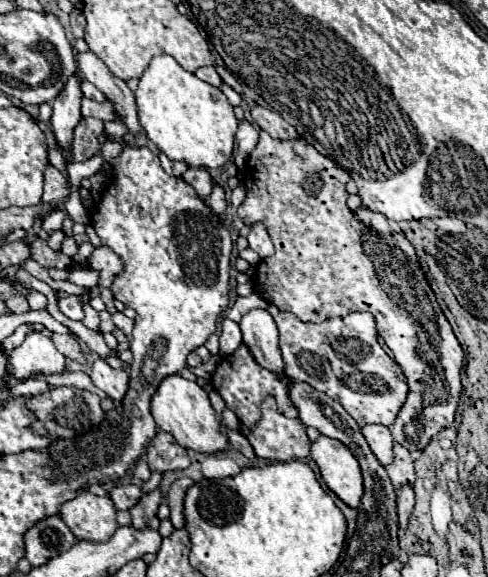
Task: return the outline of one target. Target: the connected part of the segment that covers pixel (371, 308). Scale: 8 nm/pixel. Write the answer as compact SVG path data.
M261 130L259 144L247 160L243 182L249 192L237 214L247 226L253 222L263 222L269 228L269 236L275 246L275 254L263 258L255 266L255 292L269 304L295 314L303 322L323 322L325 318L347 316L351 312L373 314L377 334L391 348L393 358L409 384L407 400L391 426L393 438L407 450L425 448L435 434L455 422L465 352L441 306L437 304L435 292L431 290L429 280L419 266L413 244L405 236L401 236L395 244L385 242L381 236L373 236L373 230L367 228L357 218L357 214L347 208L349 192L345 186L349 182L349 174L335 166L333 160L319 154L301 136L293 140L273 140Z

